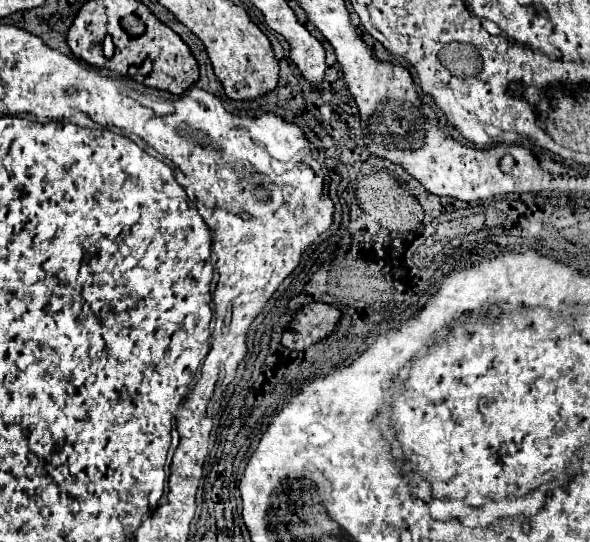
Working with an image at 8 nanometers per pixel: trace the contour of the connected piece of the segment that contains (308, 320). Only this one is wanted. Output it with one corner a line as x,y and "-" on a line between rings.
308,304
294,316
290,328
282,336
282,344
290,350
308,350
328,338
336,330
340,318
342,312
330,304

